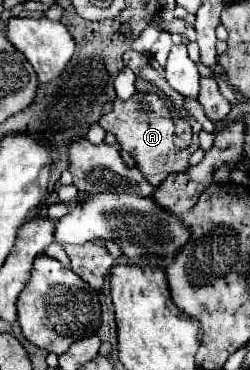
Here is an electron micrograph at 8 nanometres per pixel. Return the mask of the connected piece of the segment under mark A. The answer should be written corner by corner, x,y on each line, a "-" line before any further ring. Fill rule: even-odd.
135,93
131,95
131,99
127,101
121,101
121,99
115,99
113,103
113,111
109,115
103,115
99,125
109,131
109,133
115,133
117,137
117,143
123,151
131,153
135,159
137,159
137,165
139,165
139,171
147,177
147,181
151,185
159,185
167,175
171,173
177,173
177,171
185,171
189,167
189,155
193,153
193,149
185,149
185,151
179,151
175,145
173,145
173,129
175,129
175,123
173,123
173,115
171,115
171,109
167,105
167,99
157,95
157,93
-
145,101
153,113
141,113
139,111
139,103

